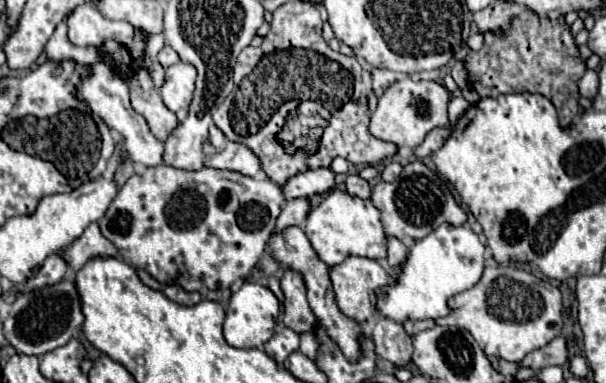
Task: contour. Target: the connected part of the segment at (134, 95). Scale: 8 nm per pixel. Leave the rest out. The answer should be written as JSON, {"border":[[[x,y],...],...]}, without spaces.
{"border":[[[138,69],[130,75],[130,103],[132,109],[148,121],[154,137],[166,141],[166,135],[170,135],[170,127],[174,127],[178,119],[162,103],[162,97],[158,95],[158,89],[154,87],[146,69]]]}

